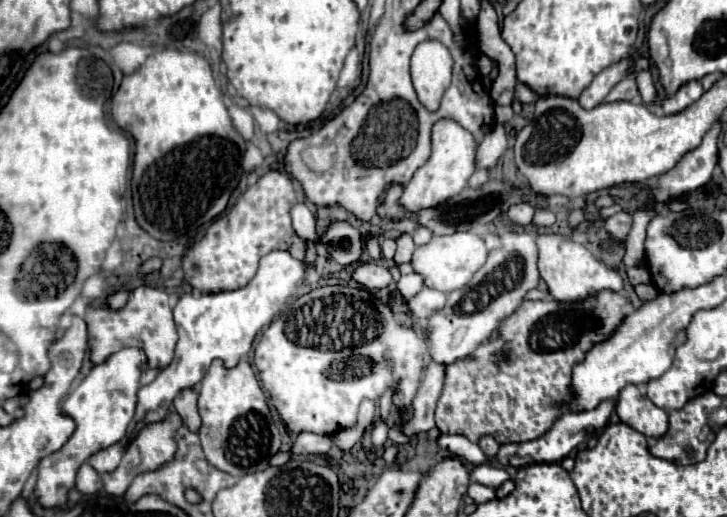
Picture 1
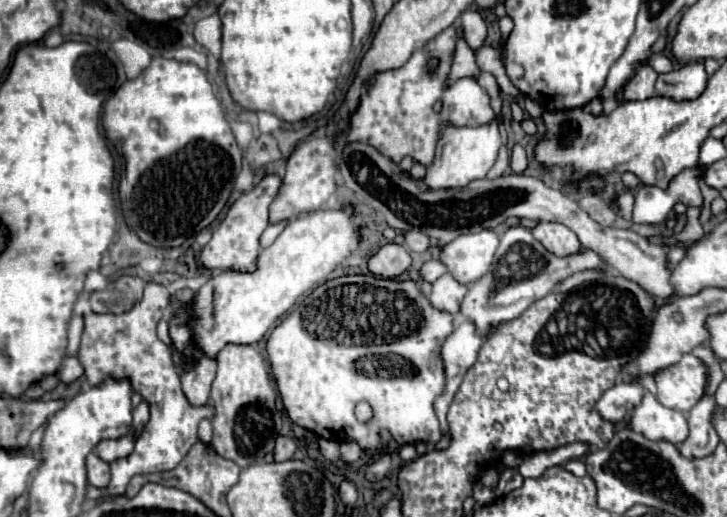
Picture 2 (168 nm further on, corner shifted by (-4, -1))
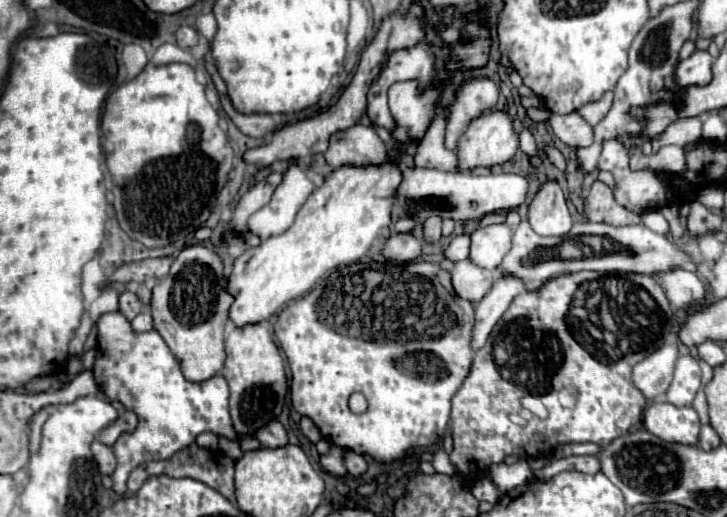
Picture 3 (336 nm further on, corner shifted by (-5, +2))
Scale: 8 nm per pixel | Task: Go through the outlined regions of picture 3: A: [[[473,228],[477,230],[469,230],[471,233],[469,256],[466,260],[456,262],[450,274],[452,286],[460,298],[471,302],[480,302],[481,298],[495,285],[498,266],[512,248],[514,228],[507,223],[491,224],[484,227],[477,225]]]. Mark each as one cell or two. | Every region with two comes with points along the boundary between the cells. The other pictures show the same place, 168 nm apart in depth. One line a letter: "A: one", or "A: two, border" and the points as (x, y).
A: two, border (467, 257), (477, 265), (496, 272)

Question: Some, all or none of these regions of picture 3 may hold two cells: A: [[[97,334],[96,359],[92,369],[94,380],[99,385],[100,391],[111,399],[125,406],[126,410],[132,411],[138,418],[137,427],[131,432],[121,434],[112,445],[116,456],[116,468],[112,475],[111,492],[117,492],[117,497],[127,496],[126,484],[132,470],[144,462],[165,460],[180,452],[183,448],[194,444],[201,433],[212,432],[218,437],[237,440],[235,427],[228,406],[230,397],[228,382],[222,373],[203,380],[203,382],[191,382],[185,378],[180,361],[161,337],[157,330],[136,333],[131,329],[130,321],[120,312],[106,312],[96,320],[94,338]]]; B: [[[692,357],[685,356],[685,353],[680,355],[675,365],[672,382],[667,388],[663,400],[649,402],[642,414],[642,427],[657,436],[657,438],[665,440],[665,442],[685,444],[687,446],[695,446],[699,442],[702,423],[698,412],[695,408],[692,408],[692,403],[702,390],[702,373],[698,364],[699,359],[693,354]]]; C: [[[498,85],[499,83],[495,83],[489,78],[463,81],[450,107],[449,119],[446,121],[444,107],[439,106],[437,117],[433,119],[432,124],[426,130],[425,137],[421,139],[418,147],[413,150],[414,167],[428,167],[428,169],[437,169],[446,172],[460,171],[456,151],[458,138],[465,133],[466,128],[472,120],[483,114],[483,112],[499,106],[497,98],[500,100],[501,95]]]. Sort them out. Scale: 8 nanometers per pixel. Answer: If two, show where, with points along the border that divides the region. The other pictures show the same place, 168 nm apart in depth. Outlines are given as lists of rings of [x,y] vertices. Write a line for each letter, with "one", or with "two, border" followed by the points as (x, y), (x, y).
A: one
B: two, border (663, 400), (675, 405), (691, 406)
C: two, border (446, 121), (444, 144), (448, 148), (455, 150)

